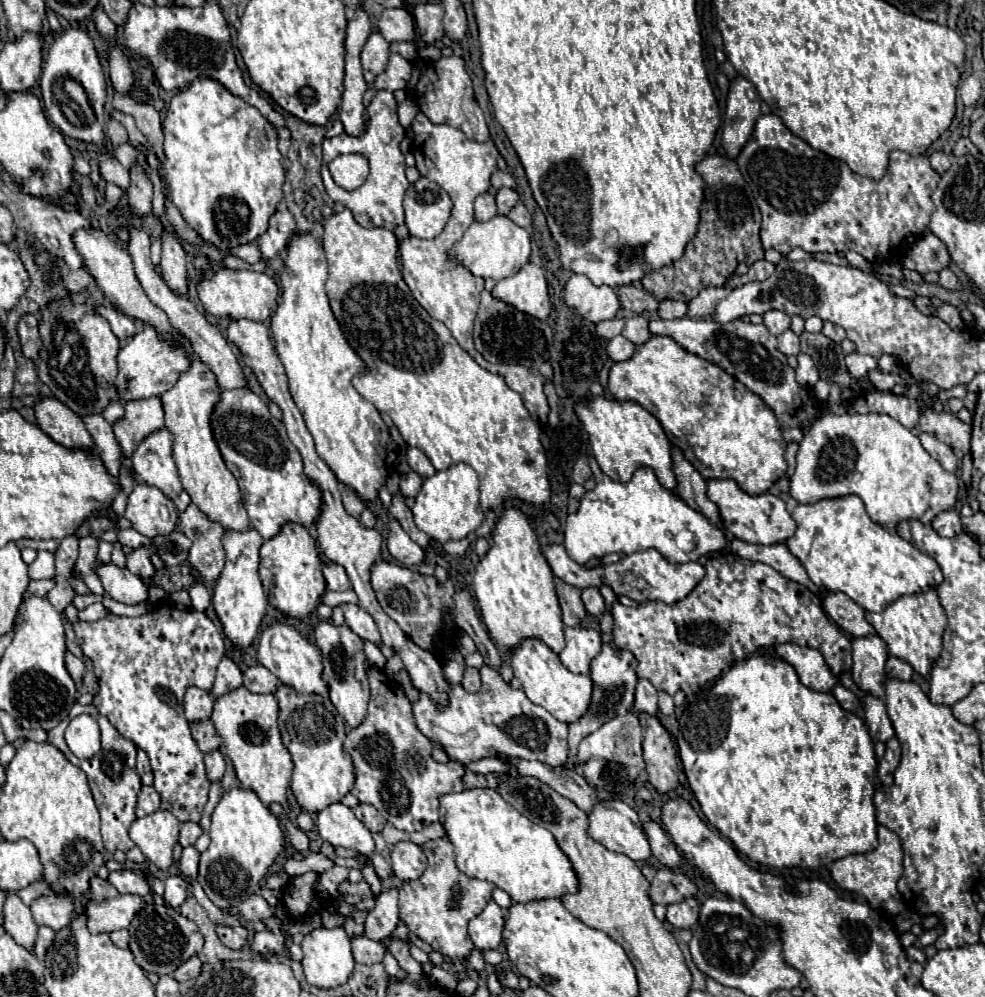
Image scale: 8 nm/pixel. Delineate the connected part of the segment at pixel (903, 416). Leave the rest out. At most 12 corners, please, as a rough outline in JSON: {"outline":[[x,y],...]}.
{"outline":[[856,397],[850,413],[886,413],[908,429],[916,427],[920,407],[908,397]]}

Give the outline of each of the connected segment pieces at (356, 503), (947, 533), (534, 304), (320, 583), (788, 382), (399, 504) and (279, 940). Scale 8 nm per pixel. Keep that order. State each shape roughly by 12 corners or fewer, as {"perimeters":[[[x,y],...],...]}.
{"perimeters":[[[342,487],[342,503],[346,513],[360,519],[366,503],[350,489]],[[956,509],[940,513],[932,527],[940,537],[962,533]],[[526,263],[492,295],[538,321],[552,309],[544,271]],[[286,523],[262,543],[276,609],[306,619],[326,589],[316,539]],[[652,319],[804,429],[818,407],[764,325]],[[404,495],[392,499],[392,515],[420,547],[428,547],[430,539],[422,533],[404,503]],[[255,934],[250,947],[266,955],[285,951],[286,935]]]}

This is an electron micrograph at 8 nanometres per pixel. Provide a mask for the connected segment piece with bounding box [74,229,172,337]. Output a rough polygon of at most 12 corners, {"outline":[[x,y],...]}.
{"outline":[[100,229],[74,243],[98,287],[126,315],[172,333],[138,285],[128,251]]}

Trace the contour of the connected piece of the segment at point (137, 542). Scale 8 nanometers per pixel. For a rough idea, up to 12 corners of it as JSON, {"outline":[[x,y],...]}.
{"outline":[[134,529],[118,531],[122,545],[136,549],[150,539]]}

